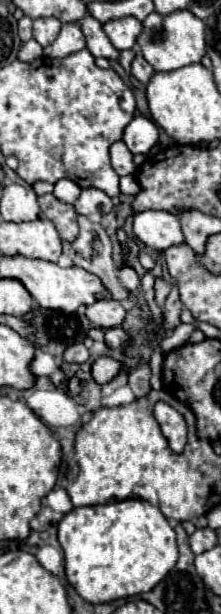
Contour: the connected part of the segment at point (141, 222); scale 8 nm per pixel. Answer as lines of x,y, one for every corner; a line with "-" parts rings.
142,211
134,217
134,237
156,251
166,251
172,245
186,243
178,217
158,211

